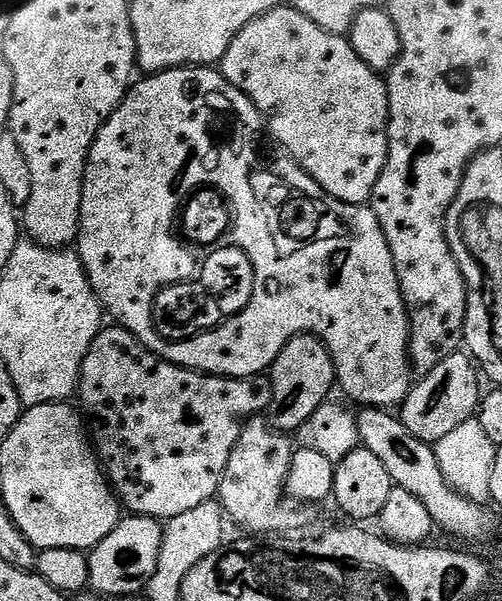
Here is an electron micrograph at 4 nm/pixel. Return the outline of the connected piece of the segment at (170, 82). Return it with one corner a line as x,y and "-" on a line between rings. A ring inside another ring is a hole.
179,66
172,70
162,70
158,74
152,74
141,79
143,82
135,81
130,89
126,92
126,98
116,108
116,112
112,112
112,116
104,124
104,128
100,128
100,132
96,136
96,140
90,149
90,155
86,161
86,175
84,176
84,192
80,200
80,224
78,225
78,241
76,243
76,253
80,256
80,260
84,264
84,272
88,276
88,280
92,284
92,288
98,297
98,303
102,306
103,311
107,315
110,314
115,323
125,328
130,334
135,334
143,346
146,346
153,354
163,358
166,362
171,362
177,366
182,366
186,370
197,370
199,374
215,374
217,378
253,378
255,376
262,376
269,371
273,366
276,356
280,356
282,349
290,343
298,334
313,334
315,338
319,338
322,343
328,348
330,359
334,361
334,368
336,371
336,382
342,390
354,402
359,402
357,405
362,408
398,408
401,407
403,400
408,396
410,387
412,385
412,367
410,364
410,321
406,315
406,305
402,299
400,292
400,284
396,276
396,266
392,264
392,252
388,248
388,240
384,236
384,232
380,228
380,220
376,220
374,213
370,211
369,205
353,206
347,202
336,200
328,192
324,192
324,188
320,188
320,184
316,184
316,180
312,180
312,176
308,176
294,163
293,158
281,148
275,148
272,145
271,139
268,137
268,131
265,121
259,110
254,107
252,100
248,100
248,96
244,96
244,92
240,92
229,80
223,76
221,69
211,68
209,66
-
194,182
218,182
218,186
222,186
222,190
226,190
226,194
230,194
230,198
234,198
234,210
238,210
238,242
242,242
241,253
250,261
249,269
256,276
257,293
252,295
252,300
248,300
248,304
244,307
244,312
237,321
229,321
222,326
216,327
214,330
208,331
204,337
198,338
197,341
189,341
183,346
170,346
167,348
158,337
150,331
150,298
154,294
154,290
158,290
158,286
162,286
162,282
166,282
166,278
183,278
183,276
192,276
196,272
196,264
190,259
186,258
186,250
182,250
182,246
178,246
178,242
174,242
174,238
170,238
170,214
174,214
174,206
178,206
178,198
182,198
182,194
186,194
186,190
190,190
190,186
194,186

